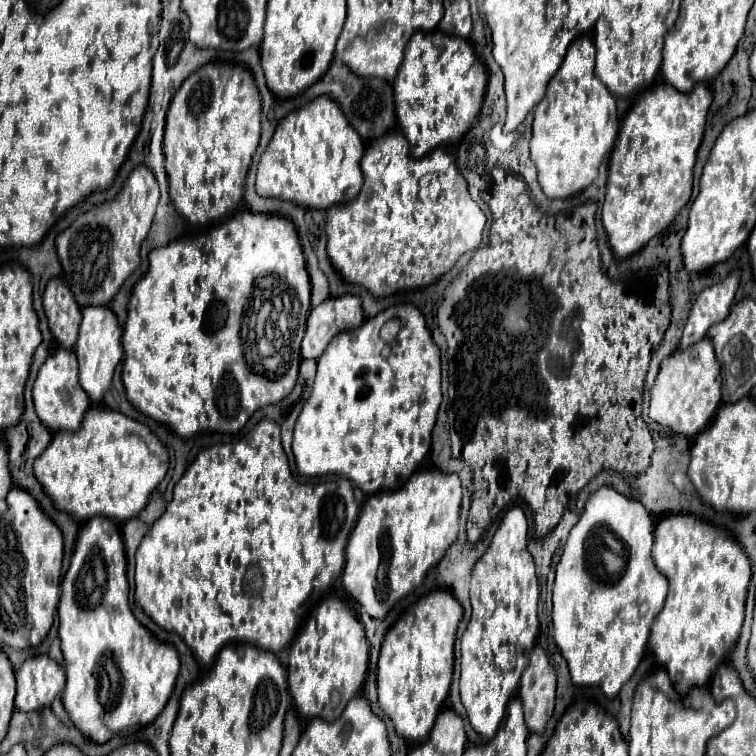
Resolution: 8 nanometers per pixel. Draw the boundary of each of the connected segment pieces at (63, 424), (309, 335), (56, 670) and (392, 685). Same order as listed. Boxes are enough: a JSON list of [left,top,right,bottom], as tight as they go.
[[34,349,90,431],[302,295,364,359],[16,655,64,711],[378,589,462,741]]

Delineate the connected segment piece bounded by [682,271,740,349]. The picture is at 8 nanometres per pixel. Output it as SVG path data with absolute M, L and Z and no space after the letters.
M734 271L720 285L712 285L698 295L698 299L694 301L690 309L686 327L684 327L682 349L704 339L710 325L720 323L724 321L724 317L728 317L728 309L734 301L738 281L740 281L740 275Z

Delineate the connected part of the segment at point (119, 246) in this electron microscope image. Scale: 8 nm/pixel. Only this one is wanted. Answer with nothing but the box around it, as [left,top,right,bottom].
[56,165,160,307]

